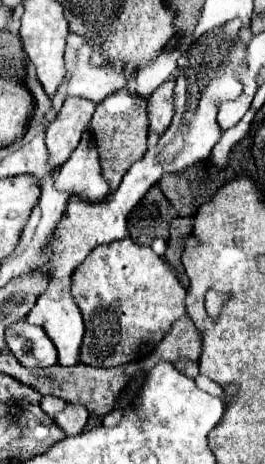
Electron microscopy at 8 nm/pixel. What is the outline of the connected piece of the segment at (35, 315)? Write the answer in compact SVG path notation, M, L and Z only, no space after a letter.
M235 19L235 21L229 21L225 23L223 27L217 27L213 31L207 31L205 35L201 35L177 61L177 79L175 79L175 115L173 115L173 121L171 125L167 127L167 131L159 137L157 145L147 149L145 157L137 163L131 165L129 173L123 177L121 185L109 195L105 197L103 201L87 201L85 197L77 195L77 197L71 197L67 201L67 209L61 217L61 221L57 223L57 229L55 229L55 237L53 241L45 247L45 257L47 257L47 273L51 273L49 277L49 285L45 289L43 295L39 295L35 307L29 311L29 315L25 317L27 323L31 325L39 325L47 337L53 341L53 345L57 347L59 351L59 365L77 365L79 363L79 349L81 349L81 341L83 341L83 333L85 333L85 323L83 323L83 317L81 317L81 311L75 303L75 299L71 297L69 293L69 287L71 287L71 273L81 265L81 261L87 257L87 253L91 253L97 245L101 243L111 243L115 239L123 239L129 235L127 231L127 215L131 213L131 209L141 201L141 197L163 177L163 173L175 173L175 171L183 171L187 169L189 165L197 163L197 161L203 161L211 155L215 143L221 139L221 127L217 125L217 107L221 101L227 101L227 99L237 99L243 91L243 85L239 81L239 75L237 71L241 67L245 67L245 51L247 51L247 45L241 41L239 37L239 31L241 31L241 21Z

